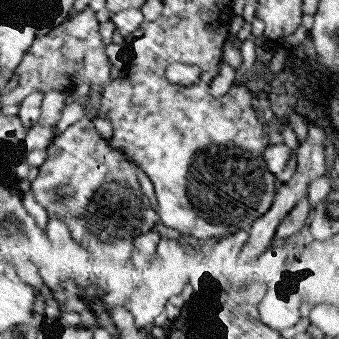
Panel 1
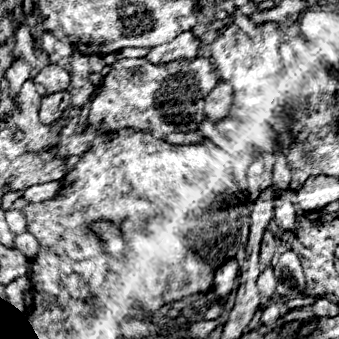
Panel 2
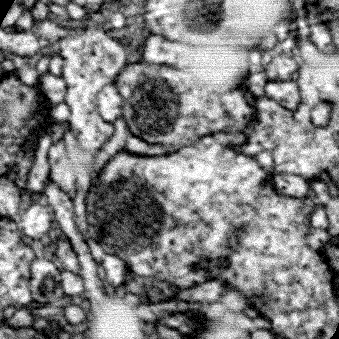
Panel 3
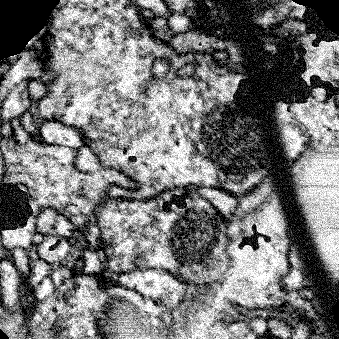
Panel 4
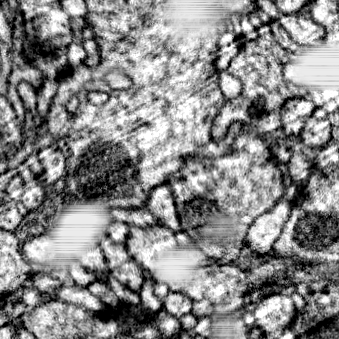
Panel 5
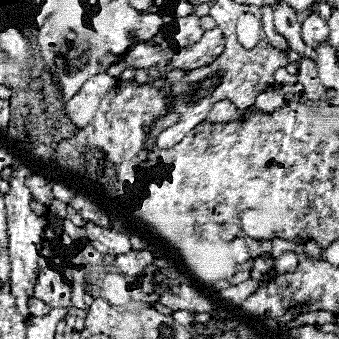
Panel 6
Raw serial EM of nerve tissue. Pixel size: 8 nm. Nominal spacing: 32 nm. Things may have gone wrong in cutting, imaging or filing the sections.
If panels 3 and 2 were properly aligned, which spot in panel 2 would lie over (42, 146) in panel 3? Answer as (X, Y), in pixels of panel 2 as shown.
(281, 152)

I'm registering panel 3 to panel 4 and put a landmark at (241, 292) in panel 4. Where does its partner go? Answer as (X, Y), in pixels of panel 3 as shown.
(97, 42)

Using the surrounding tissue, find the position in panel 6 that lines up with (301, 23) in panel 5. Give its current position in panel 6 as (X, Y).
(291, 19)

